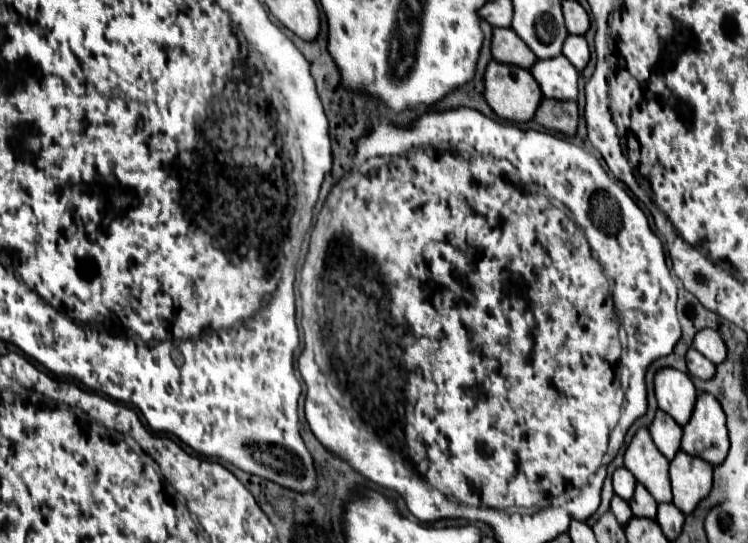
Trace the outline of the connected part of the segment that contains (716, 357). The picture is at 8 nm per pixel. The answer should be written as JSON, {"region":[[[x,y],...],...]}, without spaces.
{"region":[[[699,330],[695,334],[695,342],[693,342],[693,348],[699,350],[705,358],[709,358],[713,364],[721,364],[727,356],[727,348],[725,348],[725,342],[723,338],[719,336],[717,330]]]}

